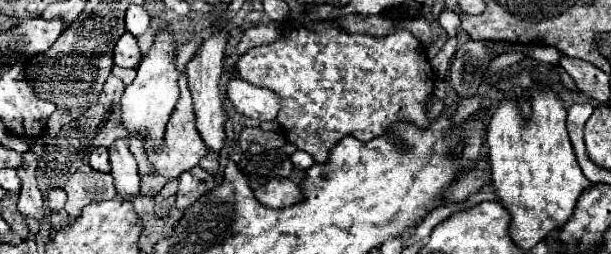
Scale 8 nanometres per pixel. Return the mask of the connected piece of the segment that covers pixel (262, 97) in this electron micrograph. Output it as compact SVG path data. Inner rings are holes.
M234 78L228 82L226 94L232 100L236 112L240 112L248 118L256 118L260 122L276 120L276 116L282 108L282 98L276 92L258 88L240 78Z

